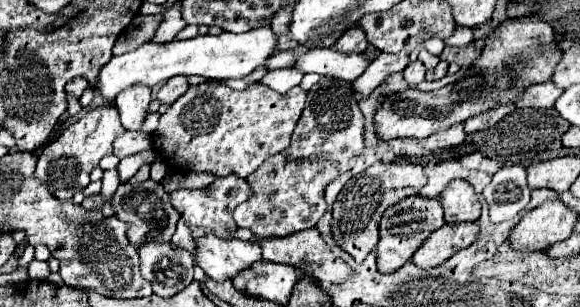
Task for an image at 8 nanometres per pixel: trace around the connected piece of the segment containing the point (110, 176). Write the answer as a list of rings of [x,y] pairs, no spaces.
[[[117,169],[105,171],[102,177],[101,194],[105,200],[109,200],[113,196],[120,184]]]

